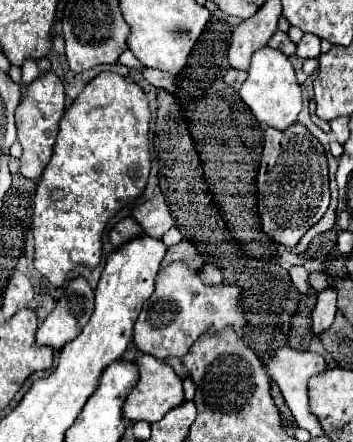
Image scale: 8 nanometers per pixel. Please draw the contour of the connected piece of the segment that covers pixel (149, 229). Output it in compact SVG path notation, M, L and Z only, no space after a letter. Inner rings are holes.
M157 194L151 200L139 204L137 208L133 208L131 216L153 238L163 238L163 234L173 226L173 218L171 218L169 208L167 208L167 204L165 204L165 200L163 200L161 194Z

